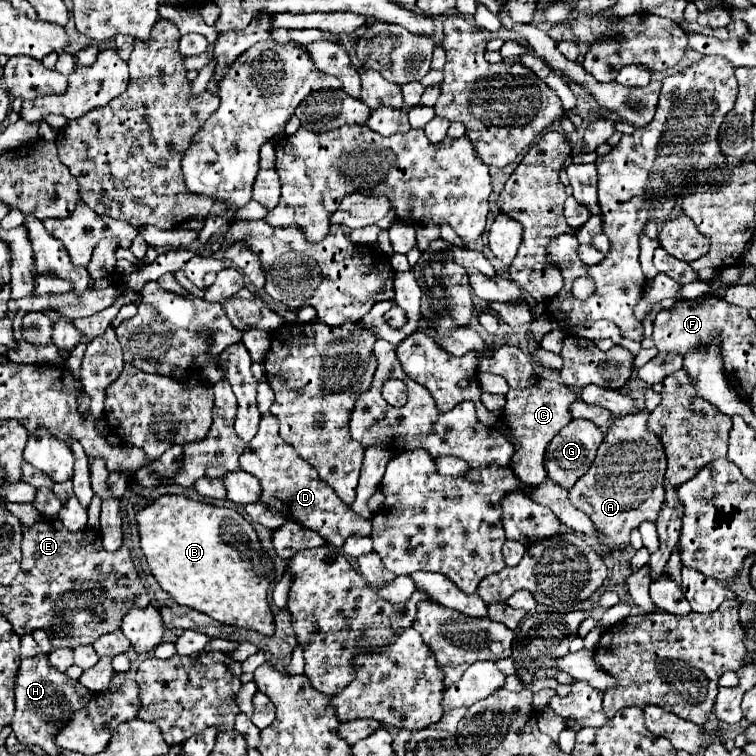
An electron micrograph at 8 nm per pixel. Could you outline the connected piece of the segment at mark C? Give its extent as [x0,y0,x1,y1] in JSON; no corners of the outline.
[503,380,577,484]

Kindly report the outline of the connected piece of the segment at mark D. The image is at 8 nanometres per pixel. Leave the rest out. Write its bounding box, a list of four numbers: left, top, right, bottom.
[239,414,367,548]

